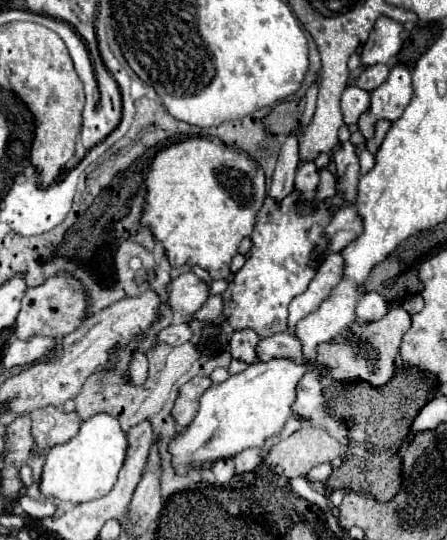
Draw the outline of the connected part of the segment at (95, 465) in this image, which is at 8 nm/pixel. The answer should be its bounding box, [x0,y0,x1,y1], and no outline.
[39,414,127,504]

